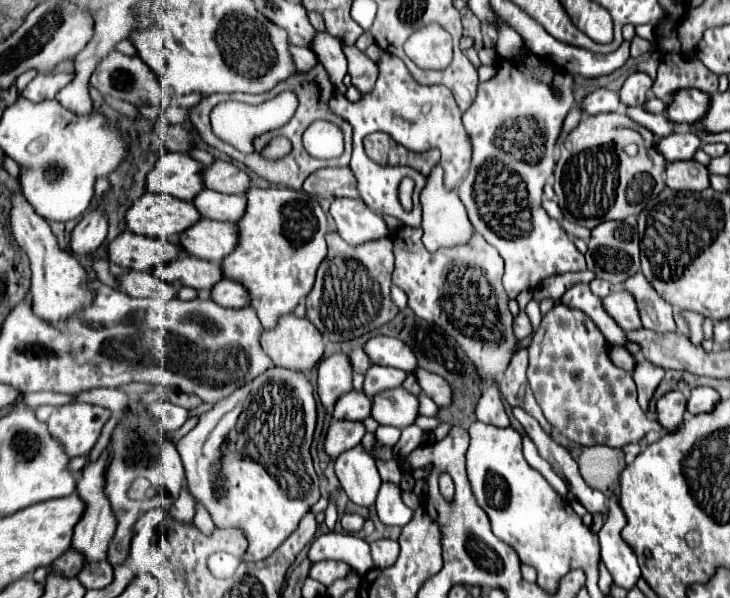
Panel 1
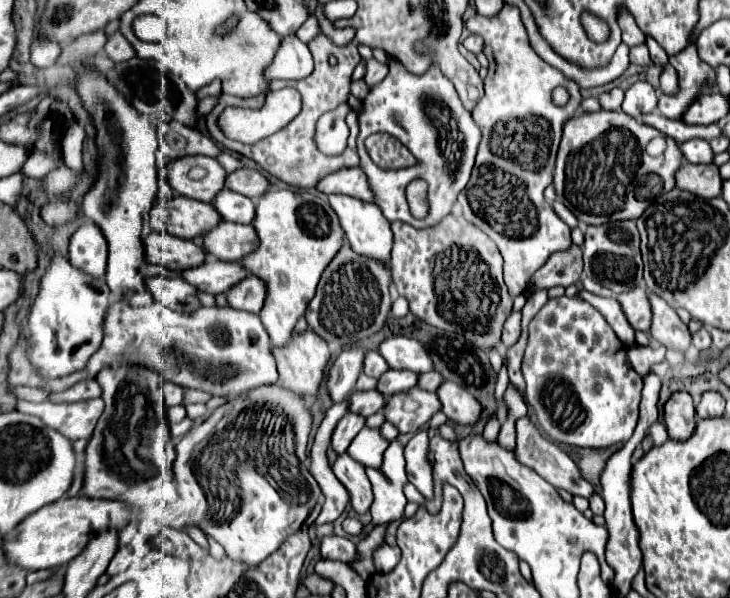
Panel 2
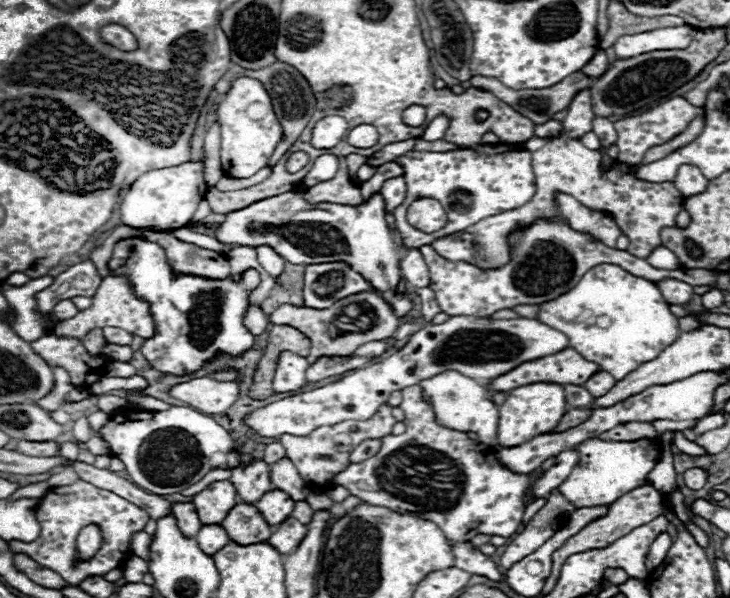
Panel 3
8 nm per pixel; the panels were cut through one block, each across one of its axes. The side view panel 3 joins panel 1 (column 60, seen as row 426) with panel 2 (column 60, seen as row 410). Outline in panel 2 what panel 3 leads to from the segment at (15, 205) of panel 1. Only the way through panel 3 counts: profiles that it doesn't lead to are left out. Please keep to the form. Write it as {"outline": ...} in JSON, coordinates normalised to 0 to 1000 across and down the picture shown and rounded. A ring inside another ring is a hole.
{"outline":[[[74,421],[66,431],[60,462],[55,465],[52,495],[38,532],[41,569],[47,572],[41,599],[47,602],[52,622],[74,632],[112,619],[123,592],[129,592],[140,572],[140,532],[148,508],[151,482],[140,465],[123,465],[123,458],[99,445],[93,431]]]}

